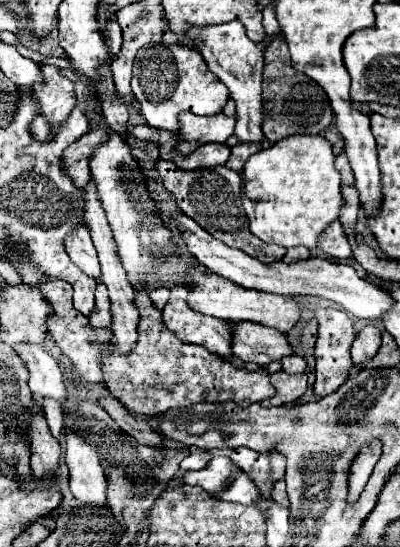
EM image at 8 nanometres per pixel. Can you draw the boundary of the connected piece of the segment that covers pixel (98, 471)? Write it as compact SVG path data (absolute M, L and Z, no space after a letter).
M65 434L65 464L69 468L71 494L81 504L109 508L107 478L97 452L75 434Z

